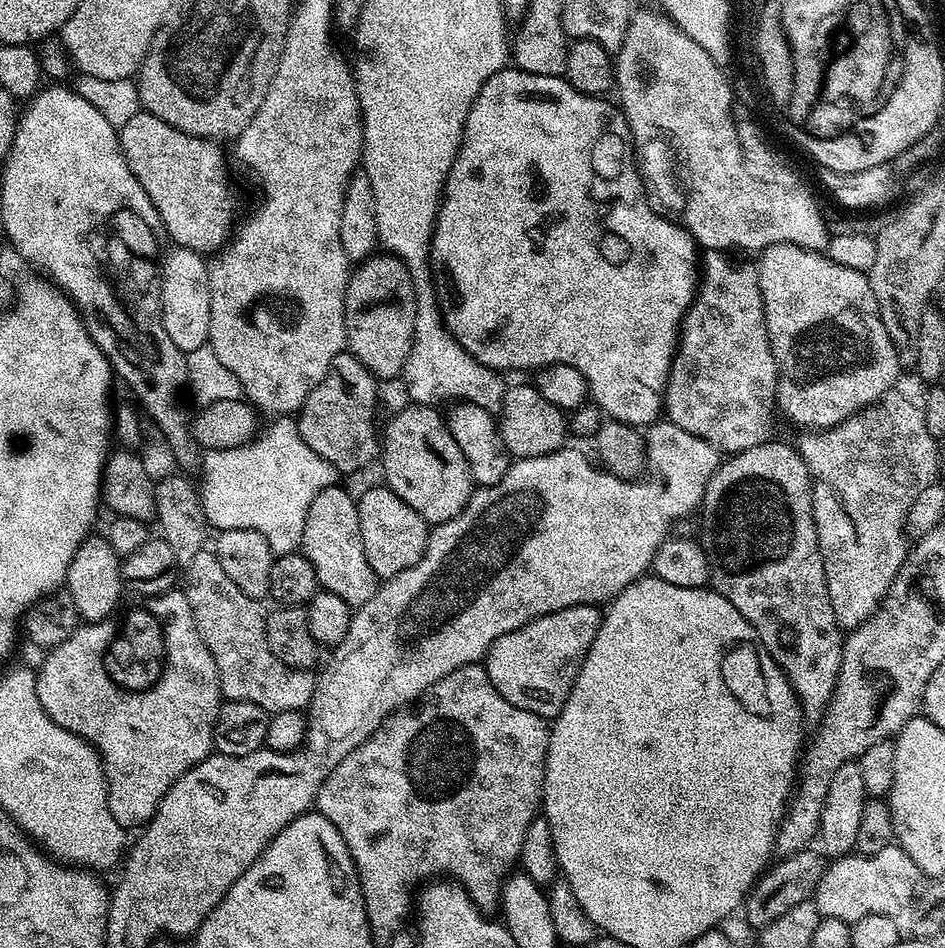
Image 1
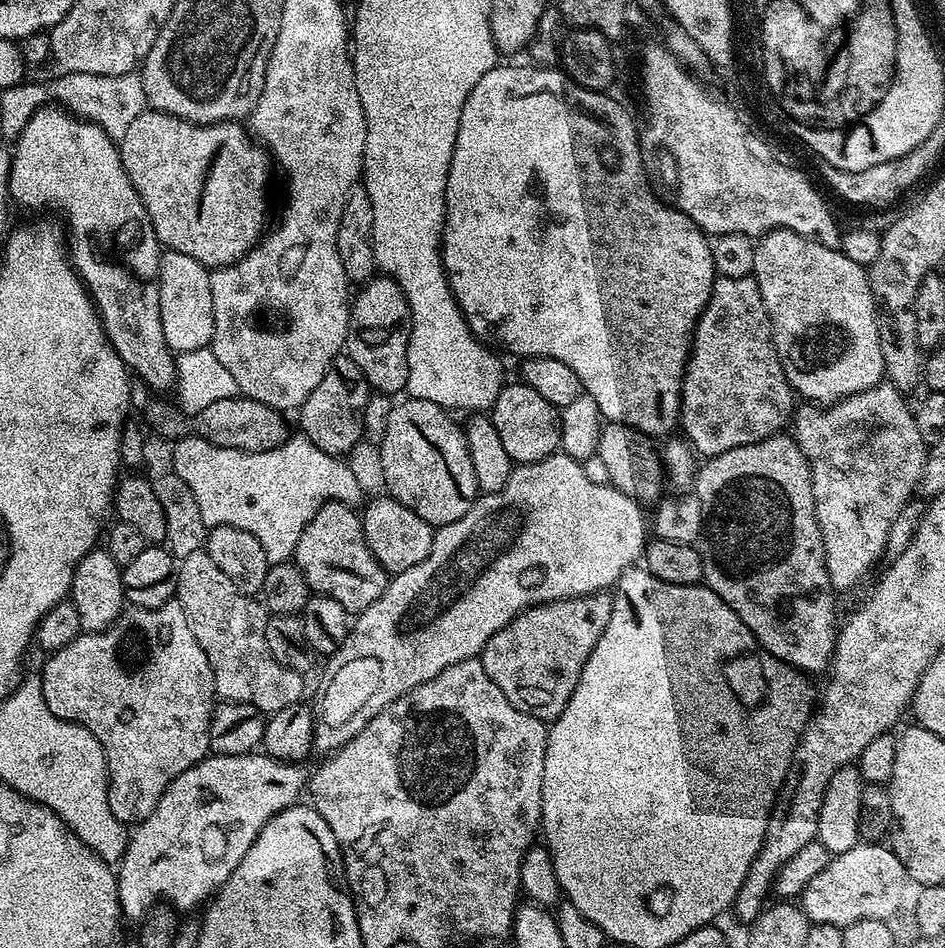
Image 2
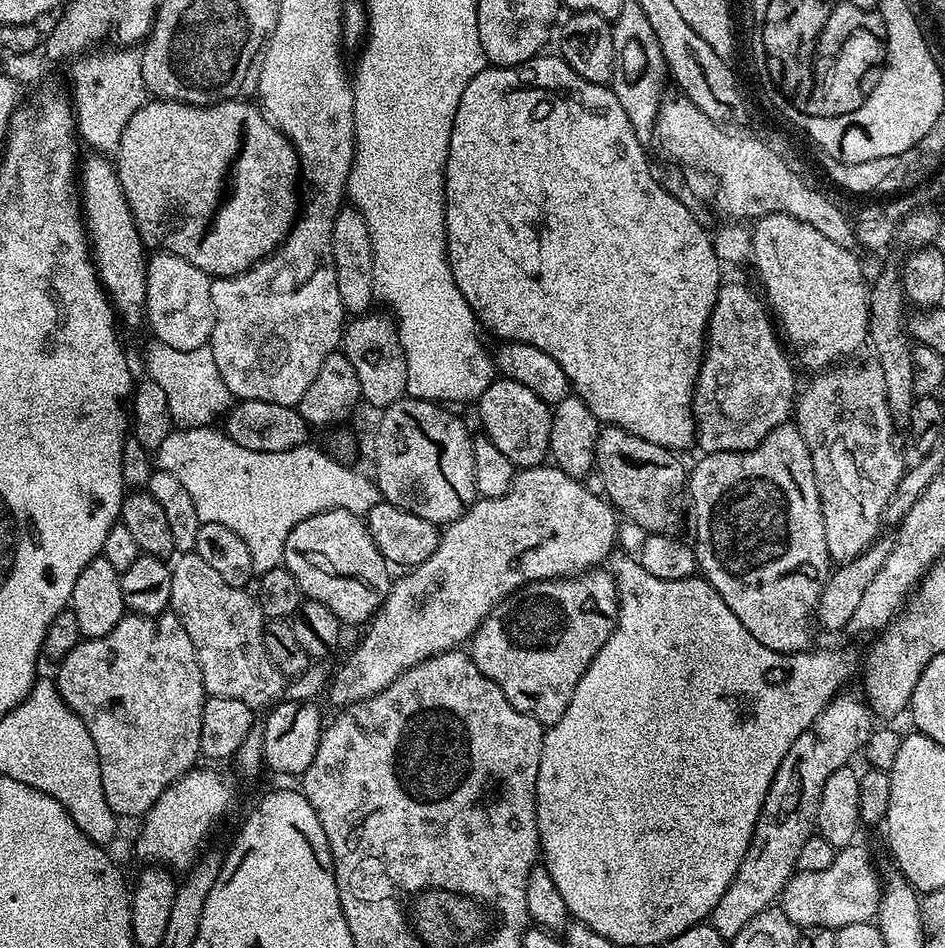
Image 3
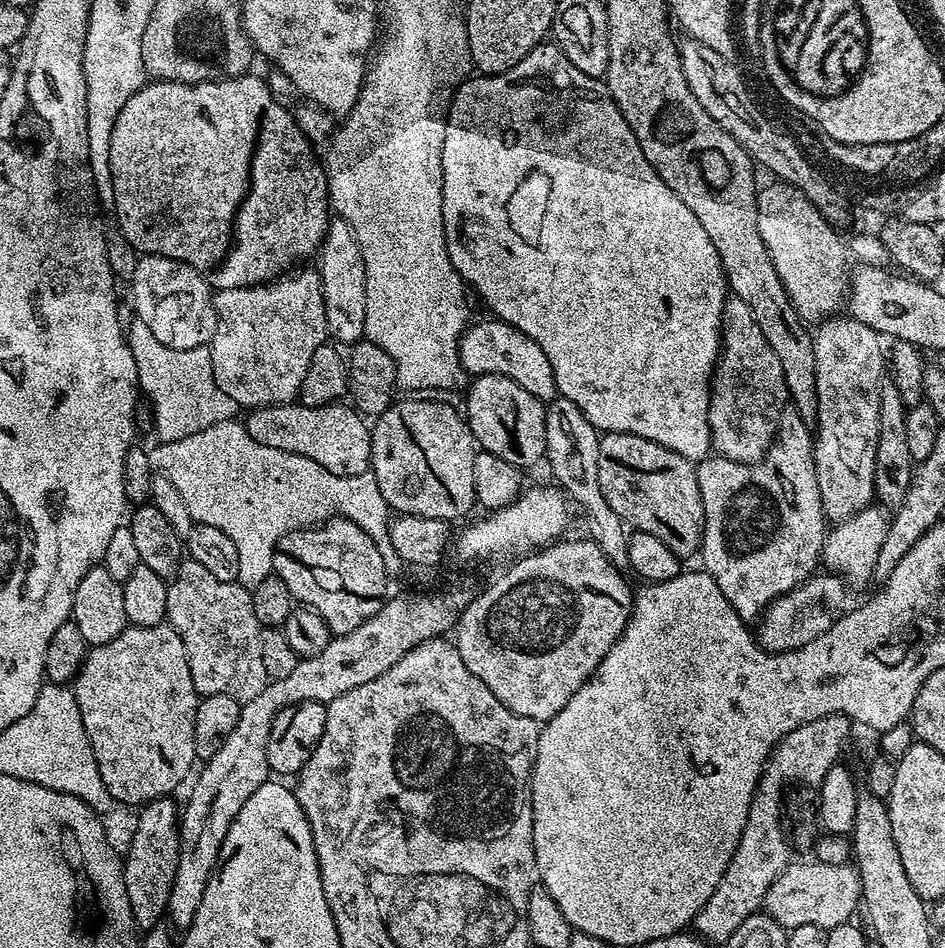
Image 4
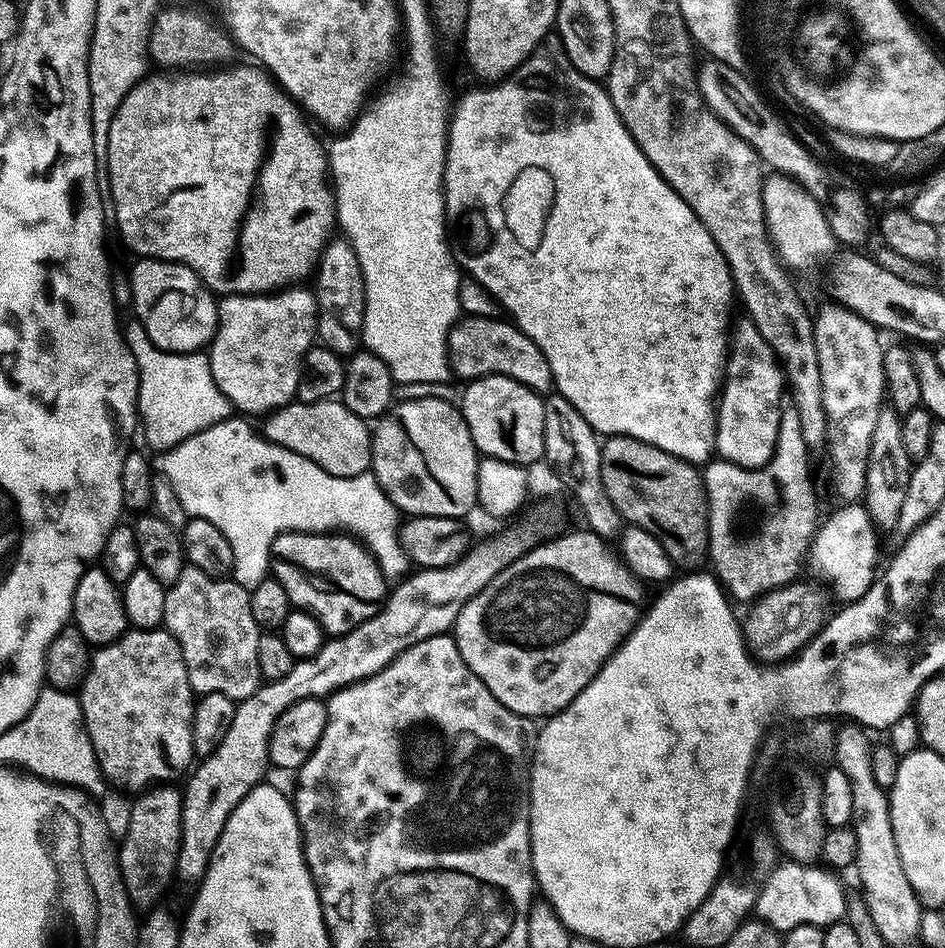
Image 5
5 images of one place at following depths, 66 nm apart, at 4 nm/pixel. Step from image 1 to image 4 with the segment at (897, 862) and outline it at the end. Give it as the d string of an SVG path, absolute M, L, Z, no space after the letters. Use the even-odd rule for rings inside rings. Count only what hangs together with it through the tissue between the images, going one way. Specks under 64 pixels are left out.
M793 862L770 886L764 899L763 911L774 917L786 929L798 926L818 926L822 929L847 924L862 904L860 873L851 863L842 866L826 866L819 862L799 864Z

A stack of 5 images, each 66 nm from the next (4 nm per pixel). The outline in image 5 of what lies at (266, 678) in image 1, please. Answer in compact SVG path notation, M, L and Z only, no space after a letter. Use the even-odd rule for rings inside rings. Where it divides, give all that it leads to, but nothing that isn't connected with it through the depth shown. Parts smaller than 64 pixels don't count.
M186 566L182 574L178 574L178 582L168 588L163 627L182 650L193 693L200 696L226 694L226 698L239 702L250 698L250 694L254 694L260 687L262 677L258 670L258 638L262 630L254 622L248 594L249 589L231 578L211 576L191 566Z

